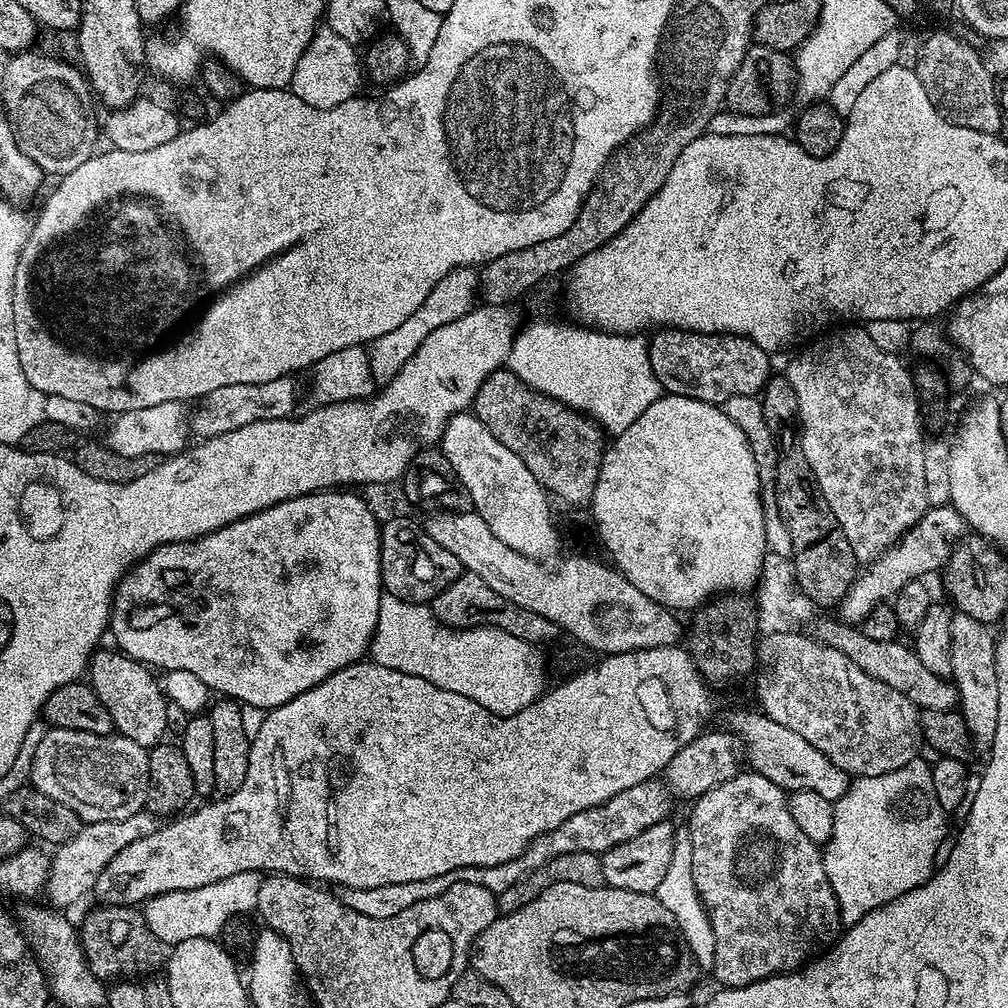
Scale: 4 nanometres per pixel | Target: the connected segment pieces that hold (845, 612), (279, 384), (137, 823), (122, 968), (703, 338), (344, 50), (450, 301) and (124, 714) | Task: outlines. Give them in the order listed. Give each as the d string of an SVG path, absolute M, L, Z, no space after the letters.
M951 503L941 508L929 507L924 517L918 521L910 532L905 532L896 543L881 552L868 568L853 580L848 593L838 605L839 619L853 625L863 625L865 618L885 602L891 601L905 586L911 585L919 576L928 576L931 572L939 573L950 558L952 545L965 535L964 519L954 510Z
M292 376L274 378L270 382L257 384L239 384L238 386L218 386L218 390L203 397L195 405L190 428L201 439L217 436L218 433L228 433L240 426L250 425L251 422L283 420L291 417L296 408L296 384Z
M147 810L131 815L130 818L111 820L110 822L96 822L84 824L78 834L68 842L59 845L51 855L51 868L48 871L47 882L45 884L44 896L55 909L68 910L68 908L80 901L84 894L90 892L96 884L97 878L104 869L117 855L121 853L131 842L136 842L138 838L148 837L160 827L157 817Z
M101 903L99 907L94 909L84 921L79 921L78 924L80 945L84 951L85 958L88 959L88 969L98 979L105 982L112 982L117 978L144 978L149 974L155 973L159 969L156 967L159 964L161 967L165 963L166 948L150 930L150 926L146 926L143 911L139 907L126 904Z
M662 328L648 340L650 366L661 389L670 395L684 395L702 402L723 406L735 396L763 393L770 379L769 353L763 352L746 336L718 332L687 332L681 328Z
M320 26L312 35L302 58L298 58L290 90L298 98L302 98L306 106L329 108L338 106L338 102L346 102L361 91L360 76L362 80L362 56L357 45L346 42L346 38L334 34L332 28Z
M475 267L456 268L446 274L446 278L442 278L442 282L438 282L438 286L430 290L426 302L422 302L422 306L418 306L418 310L414 310L414 314L410 314L410 318L402 322L402 326L397 326L396 329L390 330L390 334L382 334L382 338L372 341L367 354L373 381L380 386L389 384L394 374L398 374L398 370L402 370L402 366L406 366L406 362L414 358L414 350L418 350L418 346L426 342L426 337L438 330L438 326L454 322L462 318L462 314L472 311L478 300L479 288L480 277Z
M119 650L92 653L86 669L87 683L96 691L97 698L106 706L112 719L112 727L117 733L130 742L138 742L138 746L153 749L169 735L170 729L166 722L166 706L168 701L159 679L156 680L153 669L147 664L139 664Z

